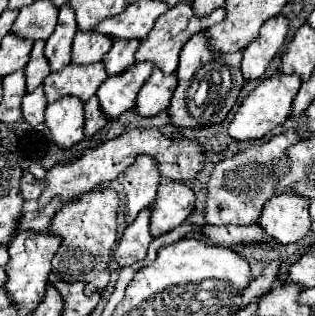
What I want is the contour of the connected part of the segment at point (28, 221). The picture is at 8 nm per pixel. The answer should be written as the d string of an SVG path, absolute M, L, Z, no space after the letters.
M53 197L53 201L49 201L49 205L45 207L39 207L39 201L27 201L19 221L19 229L33 229L43 233L49 229L51 219L59 209L61 209L61 201L57 201L57 197Z

